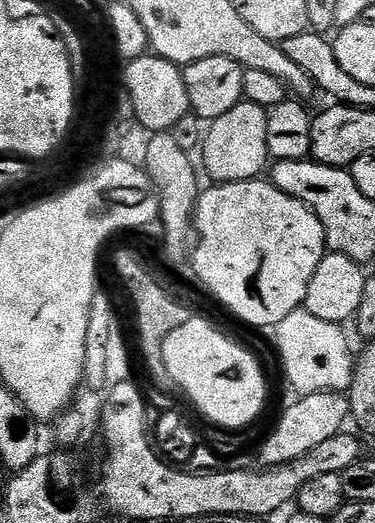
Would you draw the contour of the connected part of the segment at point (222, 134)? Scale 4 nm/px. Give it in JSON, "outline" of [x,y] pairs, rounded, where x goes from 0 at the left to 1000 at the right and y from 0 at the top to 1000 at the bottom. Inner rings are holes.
{"outline":[[[653,191],[635,195],[619,214],[597,214],[571,233],[547,243],[544,262],[533,273],[533,317],[563,333],[573,350],[672,348],[688,333],[712,323],[723,308],[715,291],[715,222],[712,205],[672,199]]]}

